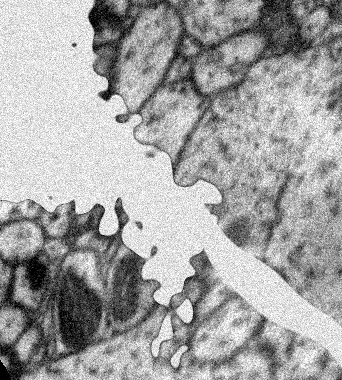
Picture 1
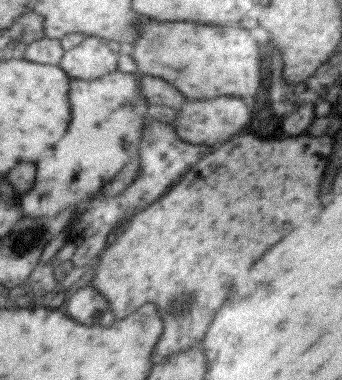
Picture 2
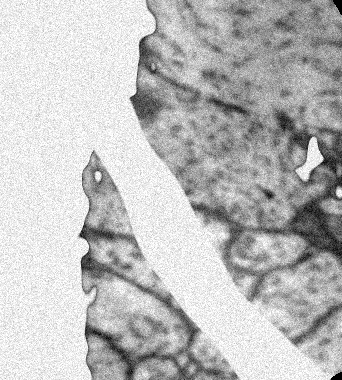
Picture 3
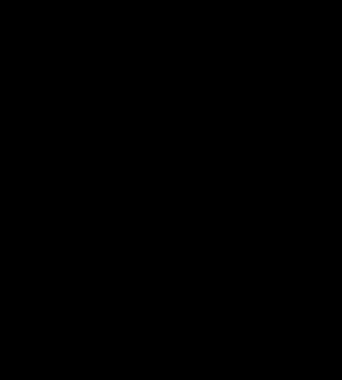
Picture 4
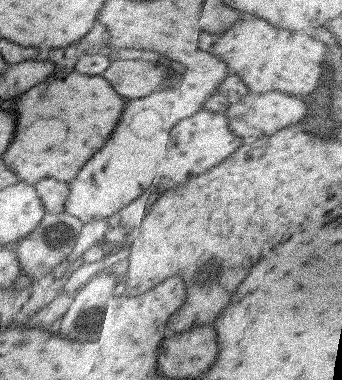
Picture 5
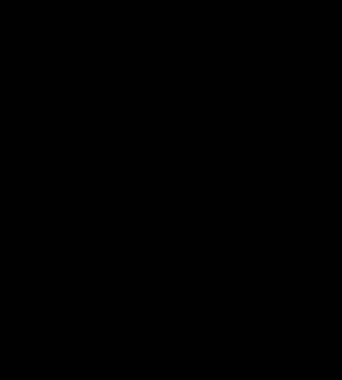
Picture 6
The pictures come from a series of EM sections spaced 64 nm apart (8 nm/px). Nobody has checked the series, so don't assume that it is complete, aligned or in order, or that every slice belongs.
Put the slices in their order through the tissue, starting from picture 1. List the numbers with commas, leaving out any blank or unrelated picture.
1, 5, 3, 2

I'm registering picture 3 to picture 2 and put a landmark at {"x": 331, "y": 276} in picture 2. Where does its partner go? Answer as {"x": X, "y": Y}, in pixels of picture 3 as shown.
{"x": 268, "y": 57}

